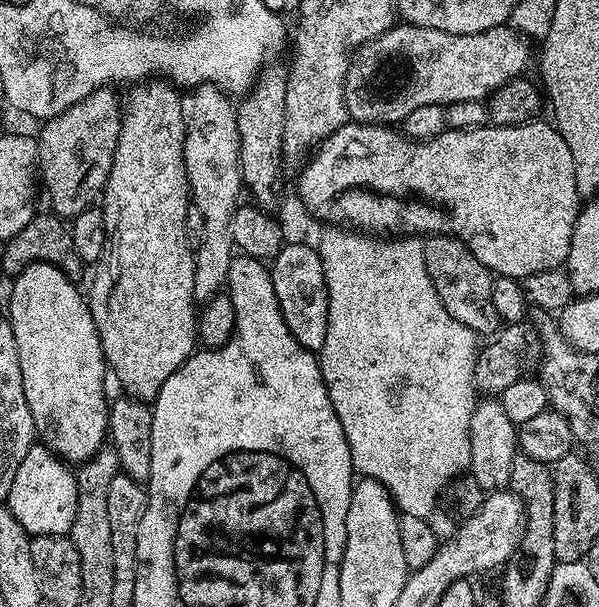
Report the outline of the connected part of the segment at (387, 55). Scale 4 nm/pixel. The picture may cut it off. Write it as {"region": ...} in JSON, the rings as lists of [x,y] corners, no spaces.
{"region":[[[407,23],[393,24],[392,28],[386,30],[382,35],[378,35],[373,41],[368,41],[360,46],[352,54],[352,62],[344,76],[344,102],[348,108],[349,118],[353,122],[361,125],[386,125],[389,127],[399,126],[410,115],[410,111],[418,111],[418,107],[430,107],[431,105],[443,105],[445,107],[458,103],[459,101],[484,101],[492,96],[494,91],[498,91],[508,81],[514,81],[525,76],[528,69],[528,60],[533,60],[534,49],[532,53],[531,44],[523,36],[517,33],[511,27],[499,25],[490,31],[478,31],[474,35],[454,35],[446,31],[434,31],[430,27],[418,27]]]}

